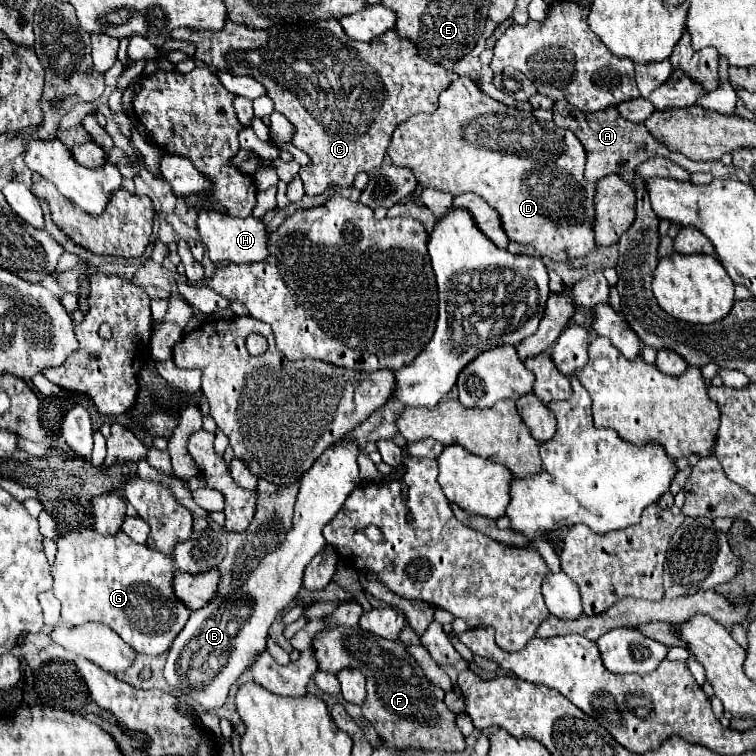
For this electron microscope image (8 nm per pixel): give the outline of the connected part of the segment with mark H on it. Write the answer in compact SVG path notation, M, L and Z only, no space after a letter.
M201 211L197 219L197 229L203 239L205 249L209 251L209 259L219 265L219 263L237 263L237 261L265 261L269 251L267 251L267 229L261 219L251 217L229 217L219 211Z

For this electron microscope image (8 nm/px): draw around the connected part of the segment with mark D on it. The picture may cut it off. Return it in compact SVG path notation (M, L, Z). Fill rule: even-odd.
M469 77L453 81L439 95L433 113L417 113L401 123L393 131L387 155L393 165L411 169L421 187L433 187L451 195L469 191L485 197L485 201L497 209L507 237L519 245L531 245L539 257L563 263L563 255L569 259L585 257L597 247L591 229L595 183L583 177L587 155L581 141L569 129L561 129L553 121L541 123L527 109L507 107L487 97Z

